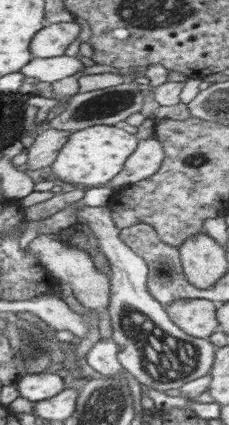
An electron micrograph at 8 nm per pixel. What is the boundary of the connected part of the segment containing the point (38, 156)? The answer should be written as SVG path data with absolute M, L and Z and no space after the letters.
M57 128L40 131L33 144L28 148L26 167L32 171L39 171L47 166L52 167L71 135L73 132L57 130Z

